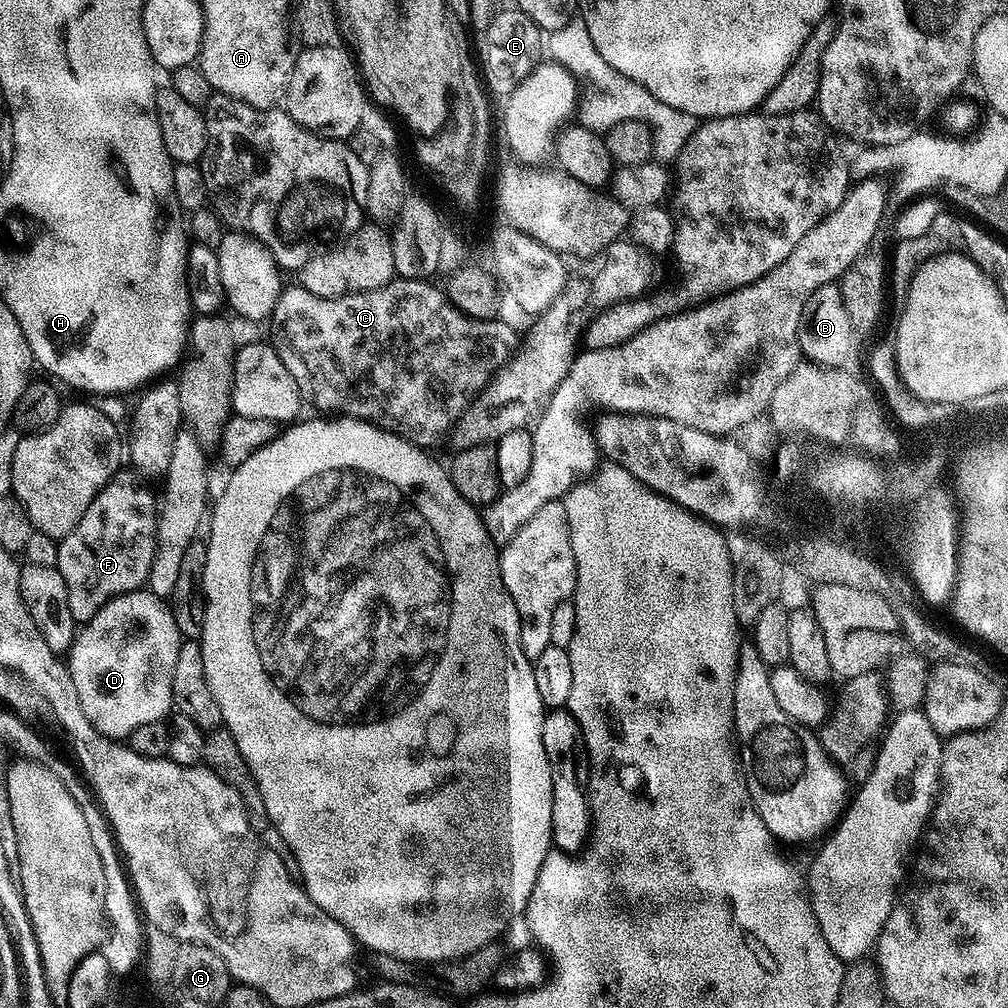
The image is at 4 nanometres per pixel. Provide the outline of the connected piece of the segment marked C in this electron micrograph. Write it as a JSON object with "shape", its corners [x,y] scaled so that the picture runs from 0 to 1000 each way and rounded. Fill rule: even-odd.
{"shape":[[[391,276],[383,284],[372,286],[366,290],[348,290],[346,294],[316,294],[308,292],[308,288],[291,284],[283,285],[279,289],[276,300],[272,304],[268,314],[270,321],[270,334],[268,340],[280,355],[280,363],[288,367],[288,372],[292,374],[292,379],[296,379],[296,387],[303,398],[306,397],[314,405],[317,411],[332,411],[334,414],[347,413],[350,417],[364,417],[367,421],[372,421],[375,425],[381,425],[385,429],[390,429],[392,433],[397,433],[405,437],[408,440],[426,442],[433,436],[447,429],[449,421],[457,411],[464,406],[469,395],[479,387],[488,377],[489,371],[504,358],[514,341],[514,329],[507,325],[499,315],[490,317],[472,317],[468,313],[463,313],[460,310],[455,310],[443,293],[437,290],[425,278],[399,278]]]}

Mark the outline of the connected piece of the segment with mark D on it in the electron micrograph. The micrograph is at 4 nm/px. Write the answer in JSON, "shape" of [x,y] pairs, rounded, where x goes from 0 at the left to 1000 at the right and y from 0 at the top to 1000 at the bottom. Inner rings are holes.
{"shape":[[[148,585],[115,591],[76,626],[65,658],[85,712],[102,730],[122,735],[137,720],[160,716],[172,705],[173,657],[180,638],[168,596]]]}

